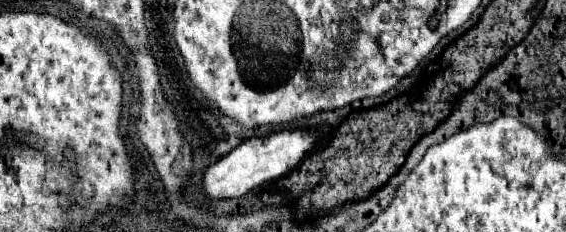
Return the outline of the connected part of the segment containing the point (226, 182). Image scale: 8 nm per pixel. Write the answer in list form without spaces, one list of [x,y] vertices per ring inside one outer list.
[[[279,131],[279,133],[271,133],[263,139],[259,137],[251,137],[245,139],[241,145],[237,145],[231,153],[227,153],[225,157],[221,157],[217,163],[209,165],[203,171],[203,183],[201,183],[201,191],[203,195],[207,195],[209,199],[233,199],[233,197],[243,197],[249,191],[261,187],[263,183],[271,183],[283,175],[287,175],[289,171],[293,171],[301,159],[313,151],[313,147],[319,145],[319,137],[323,137],[323,131]]]

